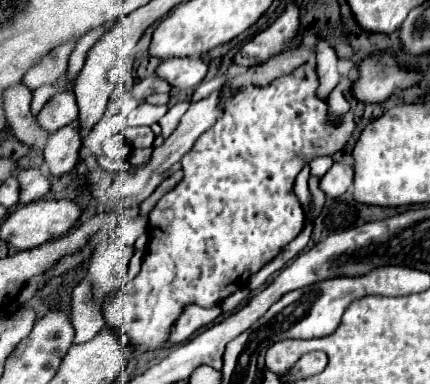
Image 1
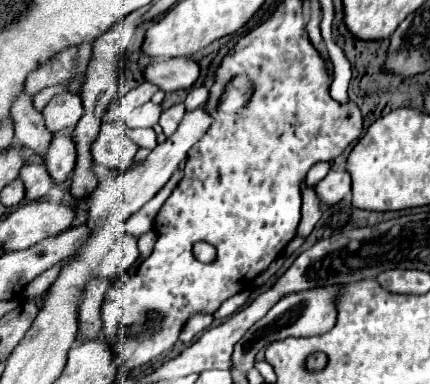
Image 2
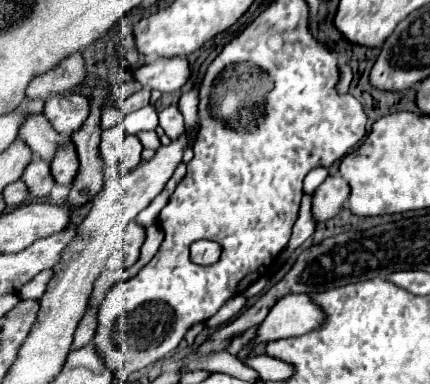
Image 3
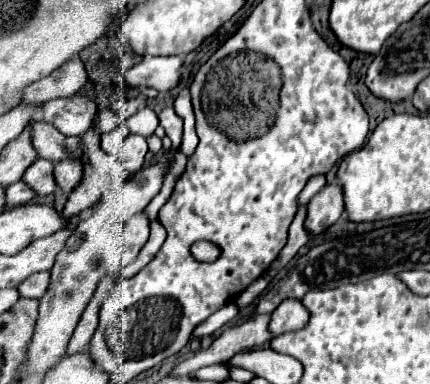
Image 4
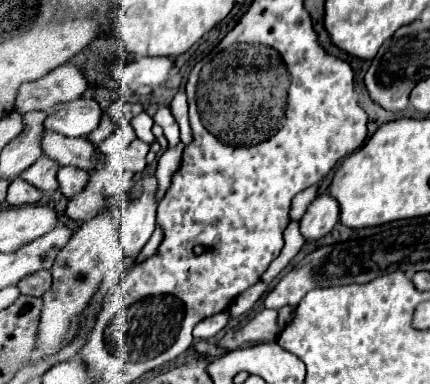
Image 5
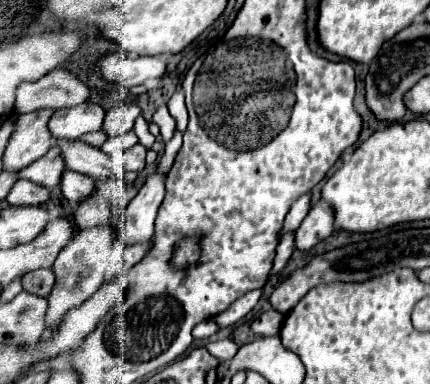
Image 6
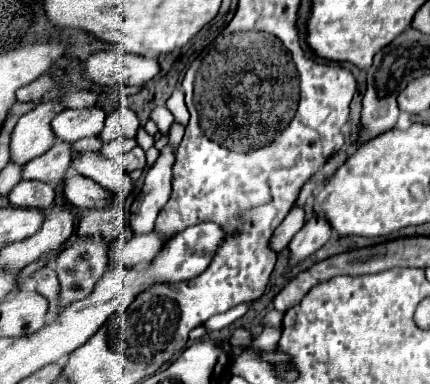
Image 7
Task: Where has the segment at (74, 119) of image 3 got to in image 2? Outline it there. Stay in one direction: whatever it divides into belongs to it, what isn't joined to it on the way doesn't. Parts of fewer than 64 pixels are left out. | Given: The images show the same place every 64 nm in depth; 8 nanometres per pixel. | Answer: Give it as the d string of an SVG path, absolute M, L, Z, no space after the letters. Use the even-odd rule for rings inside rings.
M62 92L56 94L46 108L42 110L46 128L56 134L56 132L64 132L64 130L72 130L76 126L76 122L82 116L82 102L78 94L70 94L70 92Z

